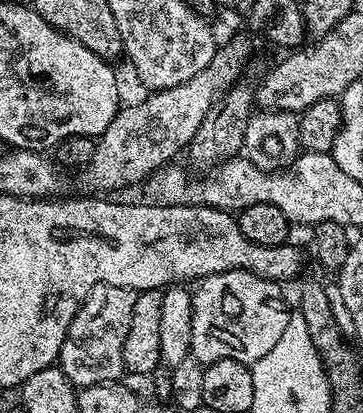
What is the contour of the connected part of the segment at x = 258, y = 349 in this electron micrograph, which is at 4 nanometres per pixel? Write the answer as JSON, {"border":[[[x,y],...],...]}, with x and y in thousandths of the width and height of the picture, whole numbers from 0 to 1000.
{"border":[[[636,651],[559,673],[529,709],[529,782],[537,823],[543,828],[628,826],[625,862],[691,889],[711,869],[722,869],[722,860],[744,860],[744,850],[766,833],[766,821],[777,821],[793,789],[799,775],[793,729],[771,700],[780,697],[763,683],[700,666],[683,651]]]}

